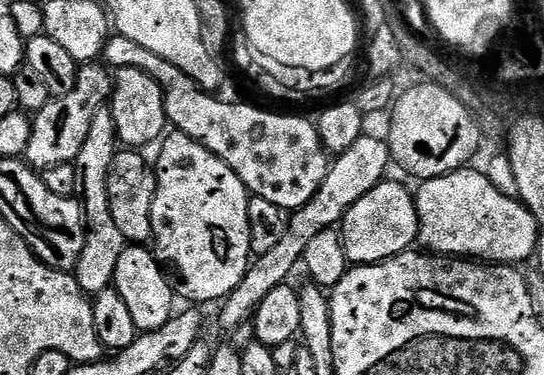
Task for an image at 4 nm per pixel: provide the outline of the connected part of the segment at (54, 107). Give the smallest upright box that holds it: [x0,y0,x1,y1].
[25,65,112,172]

